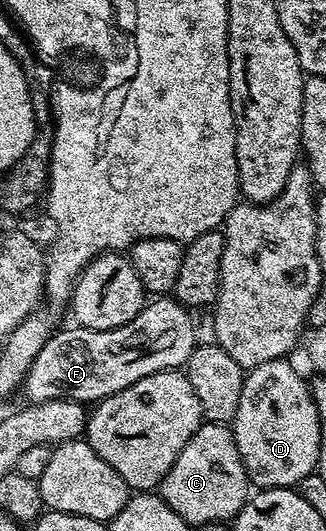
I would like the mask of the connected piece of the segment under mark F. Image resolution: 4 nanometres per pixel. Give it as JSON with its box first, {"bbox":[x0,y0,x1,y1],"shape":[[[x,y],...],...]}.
{"bbox":[23,297,198,405],"shape":[[[157,297],[146,302],[145,307],[127,325],[119,325],[110,331],[96,331],[80,325],[72,325],[66,331],[58,330],[47,345],[39,349],[31,369],[27,369],[23,392],[29,403],[42,403],[48,399],[70,399],[82,405],[96,405],[139,381],[160,371],[184,368],[193,348],[198,346],[197,331],[193,328],[190,308],[173,297]]]}

